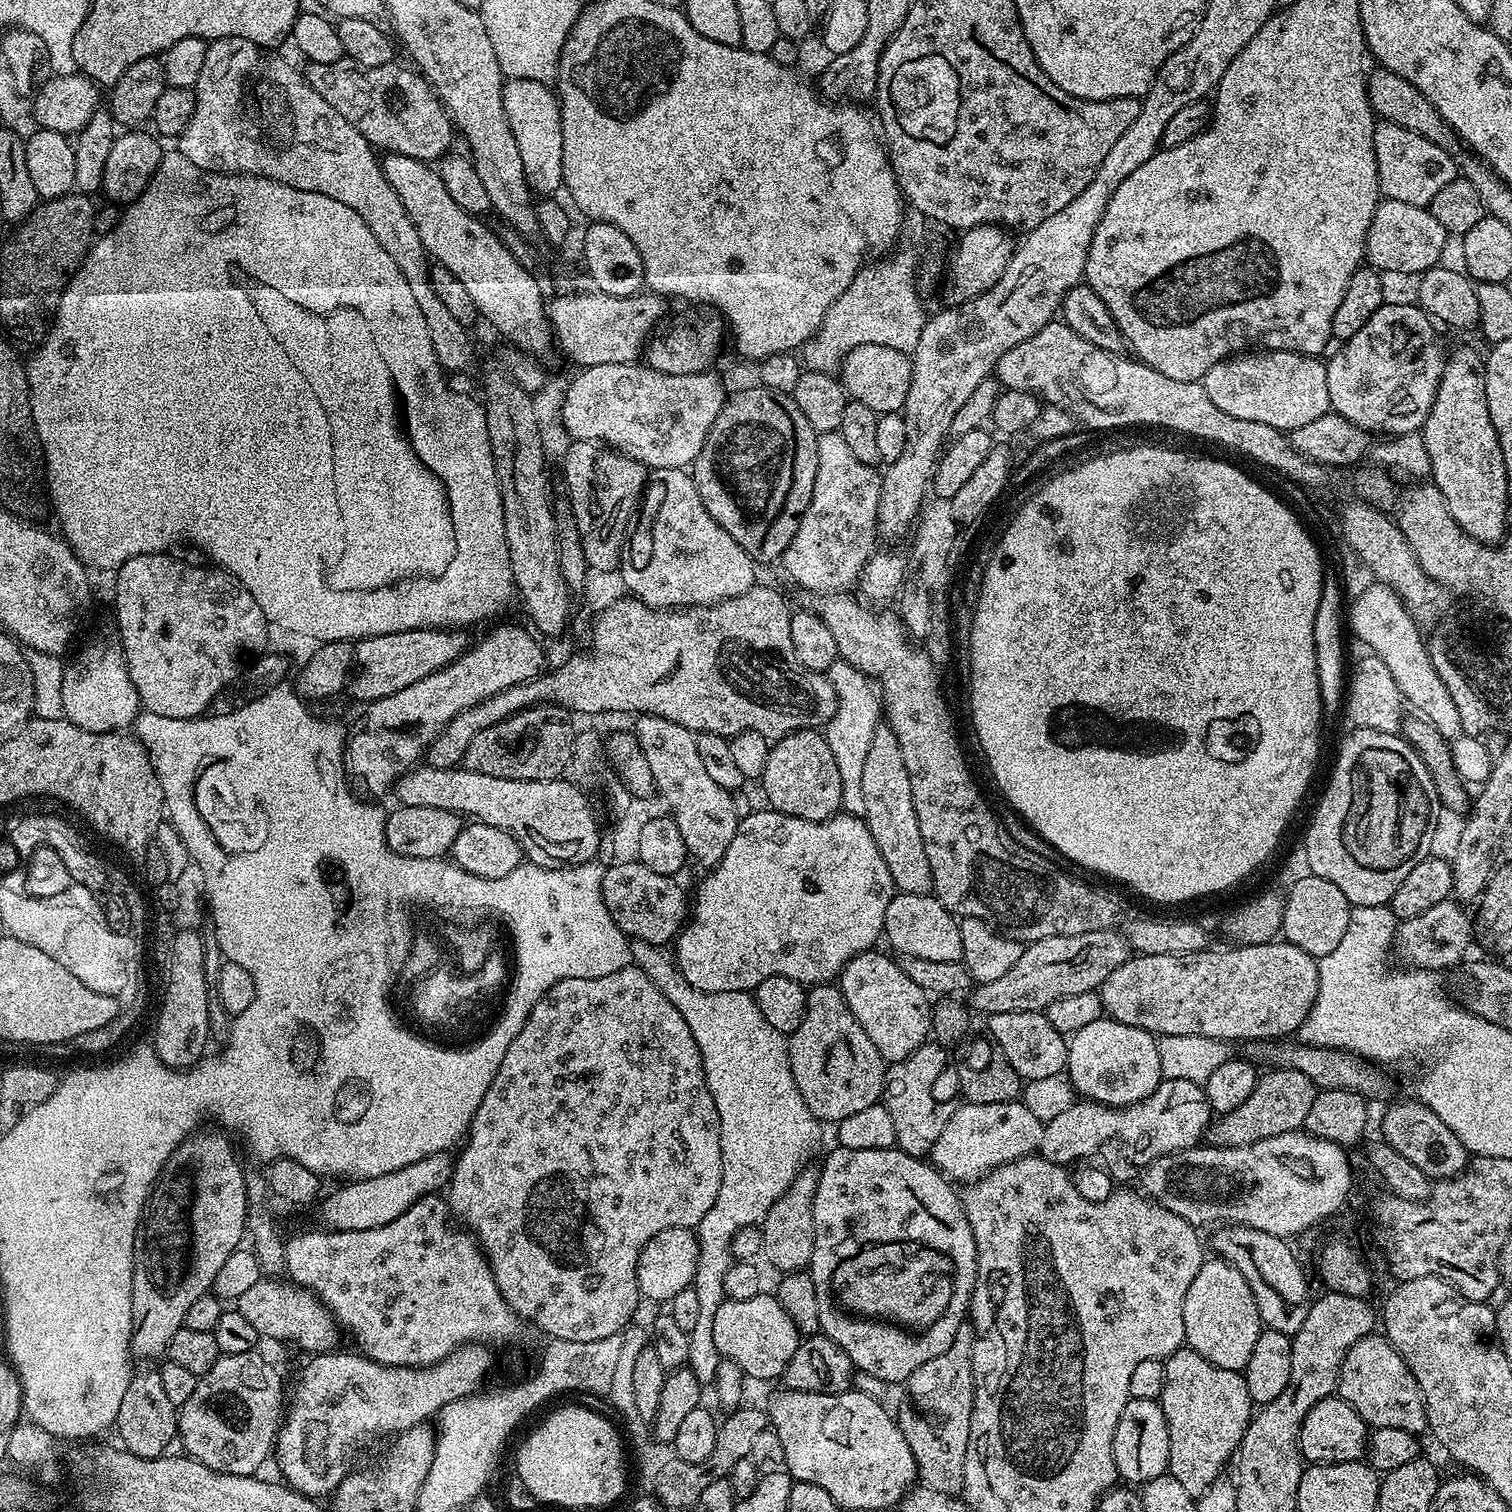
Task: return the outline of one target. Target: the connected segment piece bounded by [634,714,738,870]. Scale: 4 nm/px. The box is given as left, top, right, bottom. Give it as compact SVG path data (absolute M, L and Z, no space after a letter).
M647 714L637 715L635 720L634 735L642 754L646 754L650 774L654 774L656 792L668 803L667 811L682 833L682 842L686 842L689 857L705 864L705 869L715 868L718 862L722 862L722 854L726 854L736 833L738 815L736 804L732 801L733 793L710 779L702 758L698 758L695 735L686 730L686 726Z

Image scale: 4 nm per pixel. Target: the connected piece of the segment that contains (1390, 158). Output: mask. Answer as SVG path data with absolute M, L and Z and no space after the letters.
M1387 122L1377 123L1374 130L1374 154L1378 162L1378 182L1381 193L1387 199L1398 202L1410 202L1410 206L1427 208L1428 204L1446 186L1446 182L1455 180L1458 164L1452 155L1422 138L1422 134L1394 126Z

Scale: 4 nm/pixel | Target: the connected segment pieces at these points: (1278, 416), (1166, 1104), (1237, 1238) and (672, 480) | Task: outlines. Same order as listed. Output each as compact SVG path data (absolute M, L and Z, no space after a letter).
M1254 350L1218 361L1200 383L1218 410L1234 418L1249 419L1291 432L1329 411L1326 368L1321 359L1298 352Z
M1186 1078L1161 1079L1154 1094L1133 1104L1113 1106L1087 1098L1072 1104L1070 1110L1045 1123L1039 1155L1065 1166L1072 1166L1075 1160L1101 1160L1114 1179L1128 1182L1158 1158L1197 1147L1213 1119L1212 1107L1201 1085L1186 1082Z
M1241 1224L1217 1227L1211 1236L1212 1248L1216 1251L1213 1253L1234 1266L1238 1274L1242 1274L1242 1278L1250 1282L1254 1302L1258 1302L1261 1325L1290 1337L1295 1336L1302 1322L1306 1322L1310 1295L1308 1296L1308 1280L1304 1277L1304 1268L1300 1265L1299 1258L1292 1253L1292 1248L1288 1245L1291 1243L1285 1237L1266 1234L1262 1230Z
M654 468L646 480L638 519L618 569L631 595L646 606L687 610L746 594L757 583L758 565L702 506L698 486L683 468Z

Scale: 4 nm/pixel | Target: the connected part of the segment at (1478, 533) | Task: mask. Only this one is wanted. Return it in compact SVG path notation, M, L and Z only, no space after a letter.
M1472 348L1449 351L1444 362L1444 373L1438 382L1436 397L1430 414L1426 418L1422 435L1426 442L1426 454L1430 454L1431 483L1435 484L1454 522L1470 538L1483 544L1499 545L1506 535L1508 524L1508 492L1506 462L1502 458L1502 446L1494 434L1494 422L1490 422L1490 406L1486 406L1486 382L1484 381L1484 360Z

